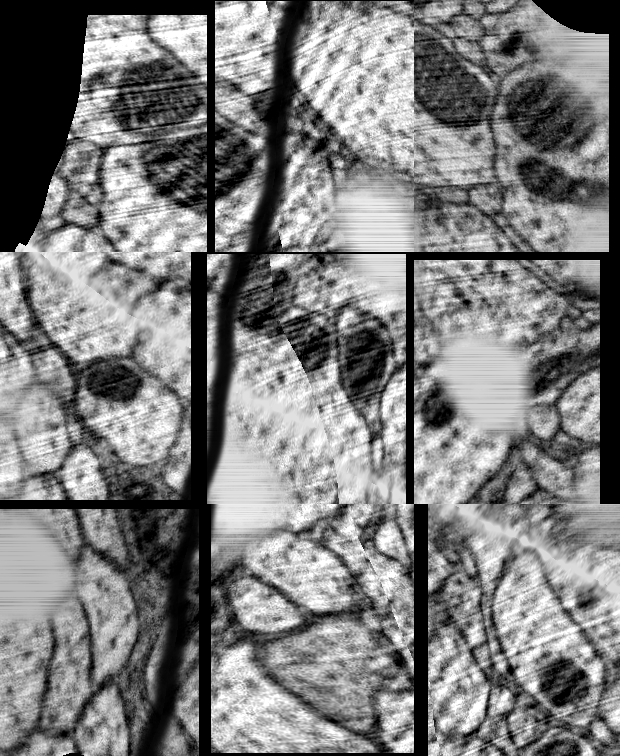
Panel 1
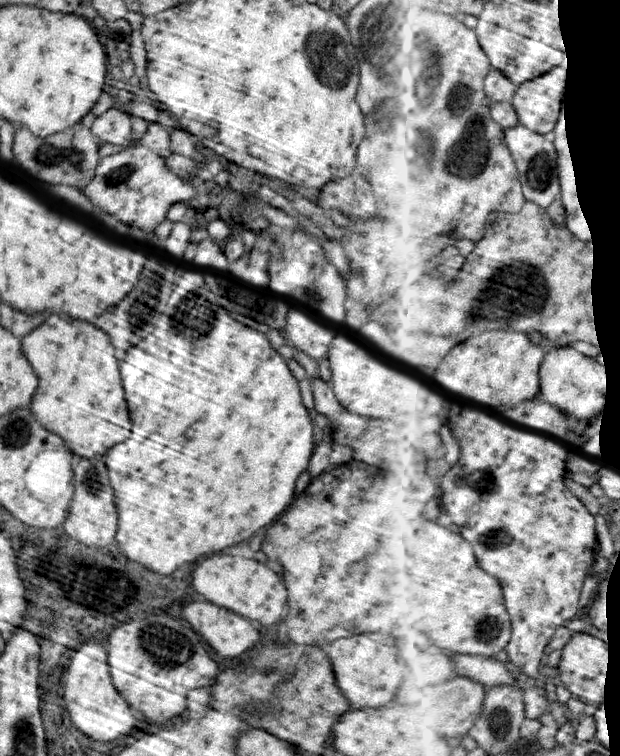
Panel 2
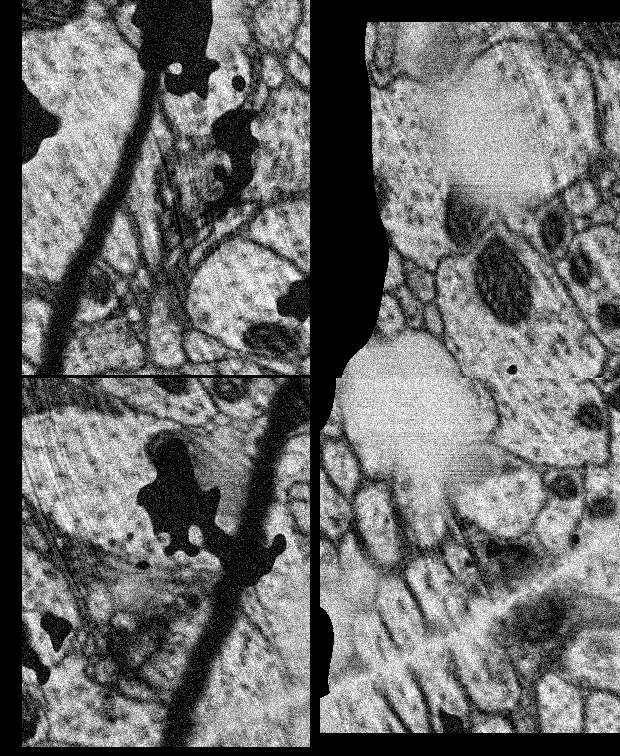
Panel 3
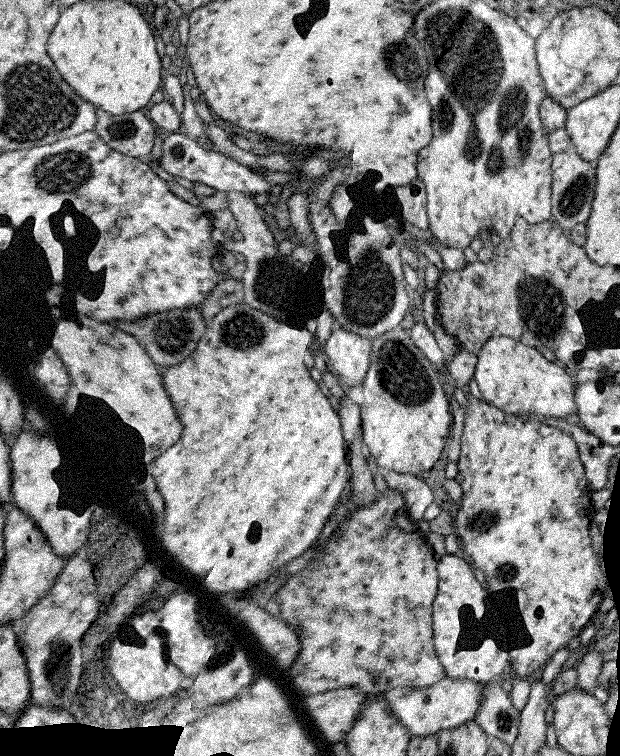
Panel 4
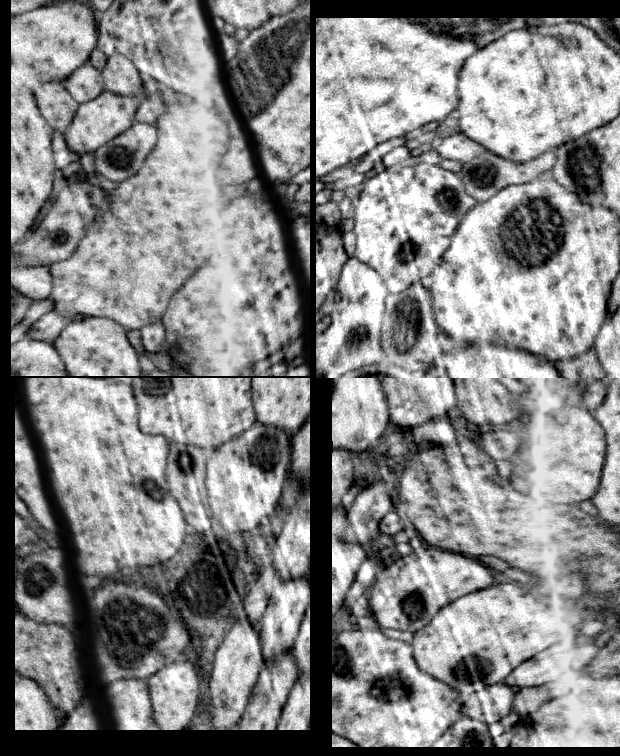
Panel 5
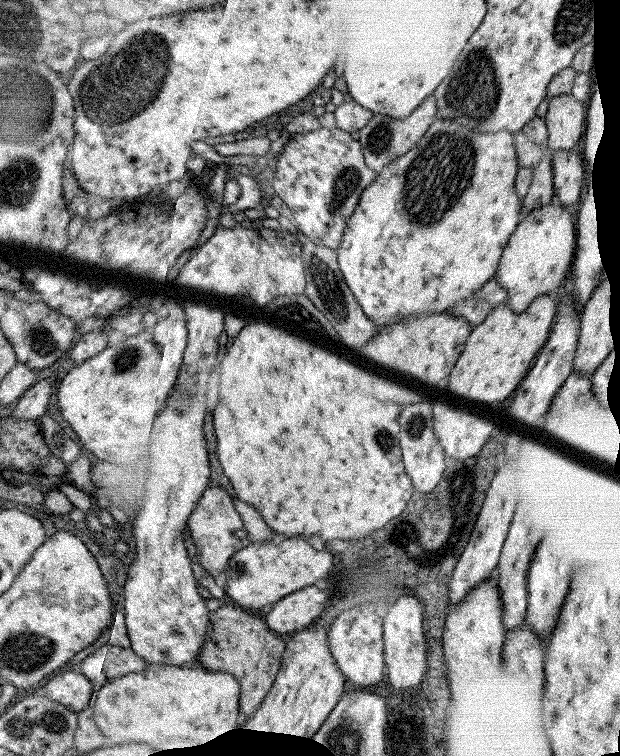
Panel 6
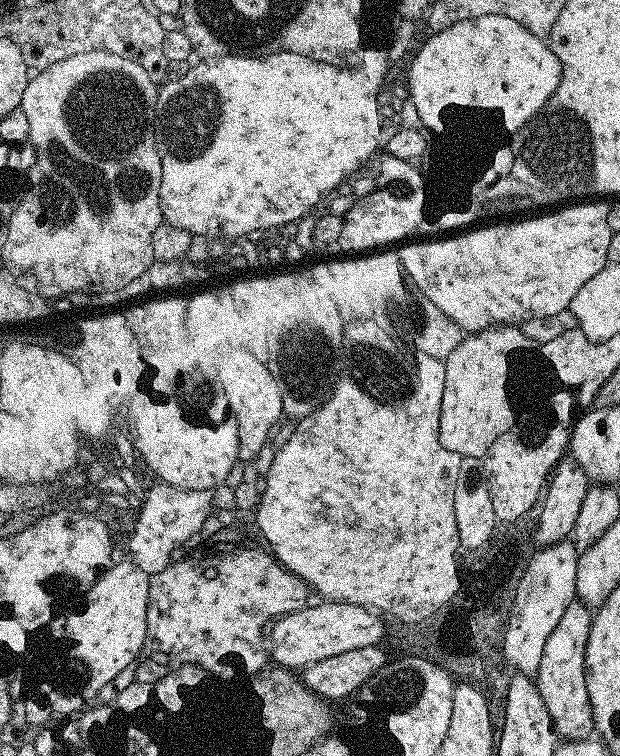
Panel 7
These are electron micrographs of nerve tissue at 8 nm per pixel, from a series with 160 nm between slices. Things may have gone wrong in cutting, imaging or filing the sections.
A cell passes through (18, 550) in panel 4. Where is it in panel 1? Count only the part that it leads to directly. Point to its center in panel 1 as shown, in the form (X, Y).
(69, 686)

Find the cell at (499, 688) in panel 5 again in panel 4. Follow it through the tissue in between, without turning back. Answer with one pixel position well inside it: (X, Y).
(462, 751)

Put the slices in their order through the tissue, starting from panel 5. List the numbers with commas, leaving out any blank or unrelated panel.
5, 3, 6, 1, 7, 2, 4

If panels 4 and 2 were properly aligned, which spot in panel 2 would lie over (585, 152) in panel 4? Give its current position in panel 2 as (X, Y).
(541, 131)

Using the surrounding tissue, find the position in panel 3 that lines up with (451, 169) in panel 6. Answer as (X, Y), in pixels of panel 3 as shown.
(489, 280)

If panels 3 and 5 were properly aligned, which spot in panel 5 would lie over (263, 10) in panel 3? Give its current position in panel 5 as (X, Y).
(502, 385)

